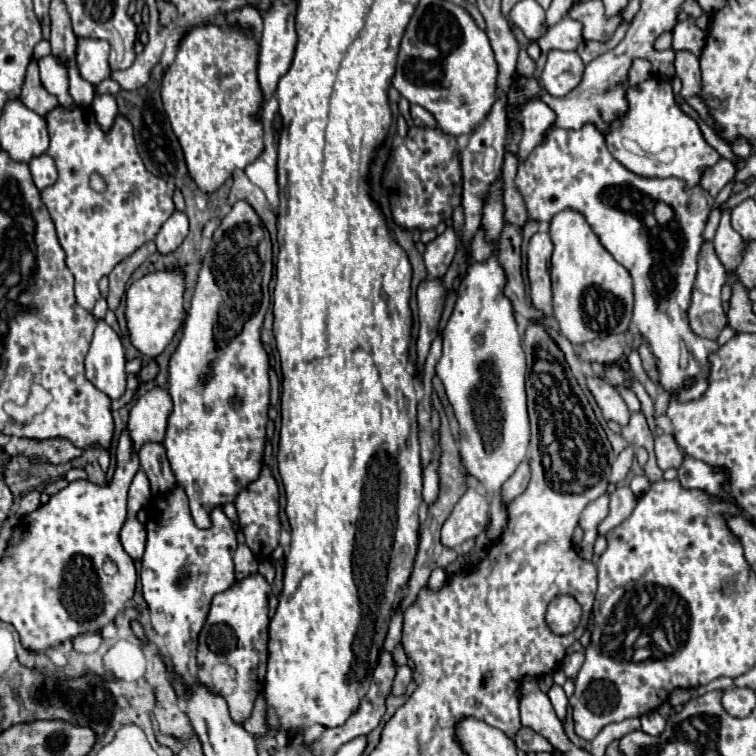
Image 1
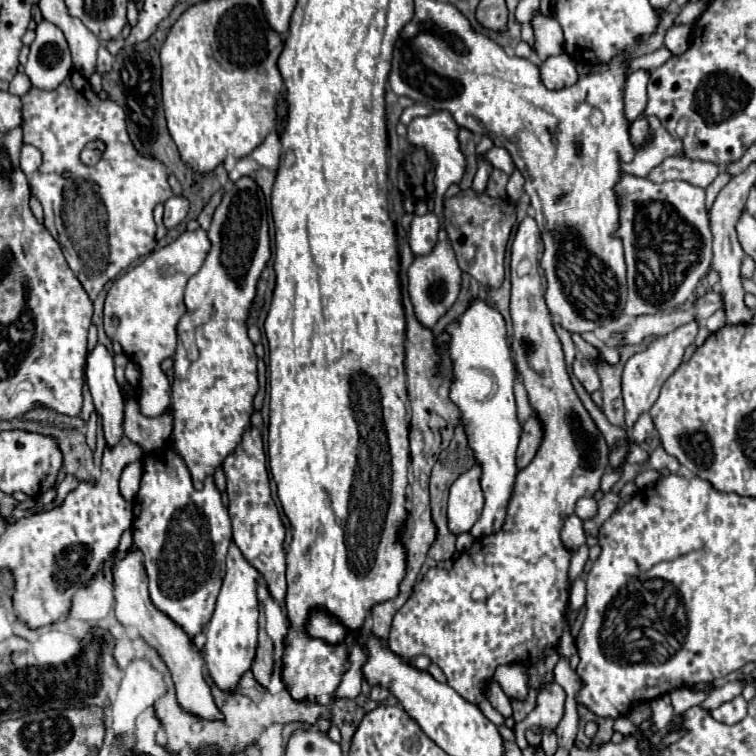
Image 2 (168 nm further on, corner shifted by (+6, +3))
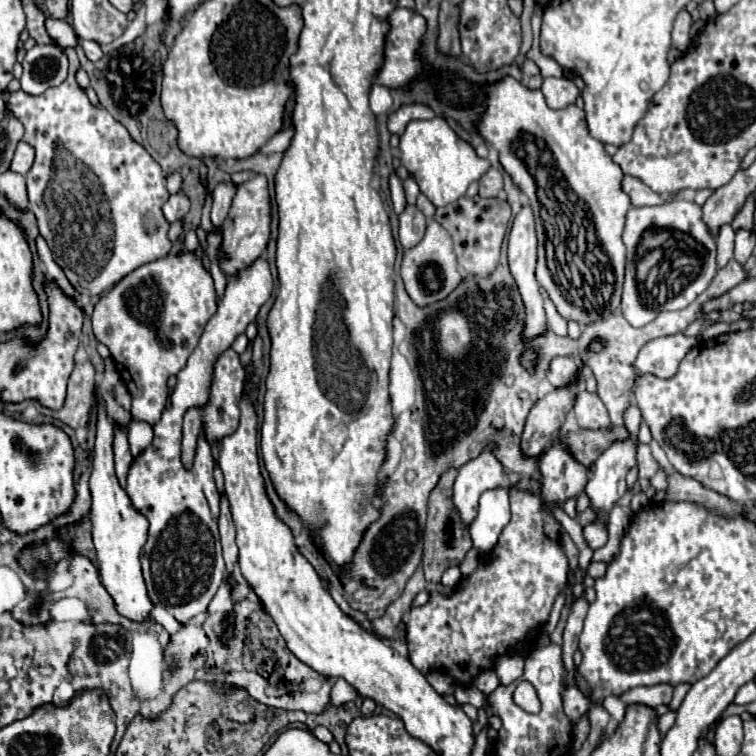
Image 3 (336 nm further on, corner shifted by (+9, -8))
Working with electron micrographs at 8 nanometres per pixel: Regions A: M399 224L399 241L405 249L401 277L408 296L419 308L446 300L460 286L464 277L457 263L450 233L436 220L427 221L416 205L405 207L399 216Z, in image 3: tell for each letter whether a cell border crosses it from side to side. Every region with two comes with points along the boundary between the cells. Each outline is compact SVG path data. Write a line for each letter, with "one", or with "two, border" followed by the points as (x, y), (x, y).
A: two, border (427, 221), (425, 231), (419, 242), (405, 250)

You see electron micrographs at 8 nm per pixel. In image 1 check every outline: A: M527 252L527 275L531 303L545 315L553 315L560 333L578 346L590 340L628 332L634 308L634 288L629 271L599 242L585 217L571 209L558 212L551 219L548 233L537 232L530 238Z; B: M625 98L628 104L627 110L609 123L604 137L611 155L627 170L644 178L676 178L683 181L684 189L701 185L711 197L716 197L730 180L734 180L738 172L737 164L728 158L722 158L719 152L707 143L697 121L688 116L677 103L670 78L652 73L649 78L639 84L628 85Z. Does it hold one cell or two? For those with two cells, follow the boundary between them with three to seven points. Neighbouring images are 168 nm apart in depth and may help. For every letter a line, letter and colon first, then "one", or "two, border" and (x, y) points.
A: two, border (548, 232), (553, 246), (549, 261), (552, 314)
B: two, border (721, 158), (702, 172), (700, 184)

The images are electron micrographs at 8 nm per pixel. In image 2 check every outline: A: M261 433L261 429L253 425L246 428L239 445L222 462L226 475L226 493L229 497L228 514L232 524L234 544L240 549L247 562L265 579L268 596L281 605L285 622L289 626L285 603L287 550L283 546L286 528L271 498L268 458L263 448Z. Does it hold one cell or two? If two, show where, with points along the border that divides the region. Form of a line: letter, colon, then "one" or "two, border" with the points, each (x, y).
A: one

